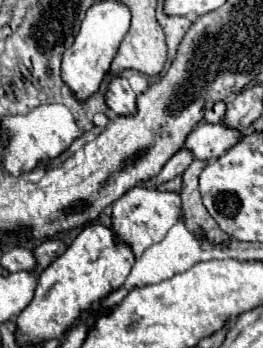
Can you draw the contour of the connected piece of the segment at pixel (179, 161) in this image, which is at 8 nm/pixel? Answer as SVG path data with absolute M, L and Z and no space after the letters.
M178 150L178 152L164 164L164 168L160 170L160 174L158 174L156 178L144 182L144 186L154 188L154 186L158 186L158 184L164 184L164 182L168 182L168 180L172 180L172 178L184 174L184 170L190 166L192 160L194 160L192 152L188 152L188 150Z

